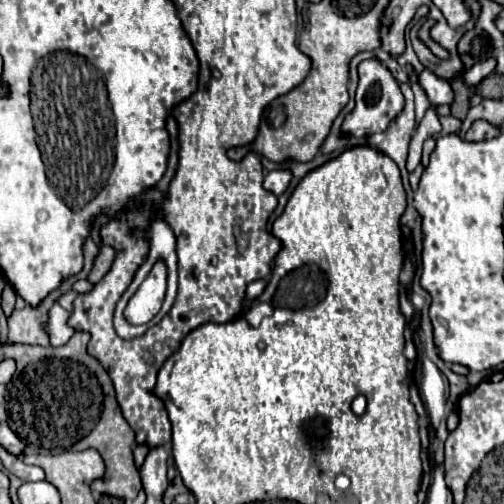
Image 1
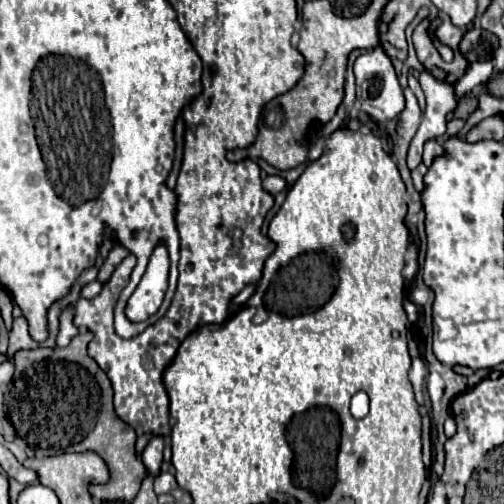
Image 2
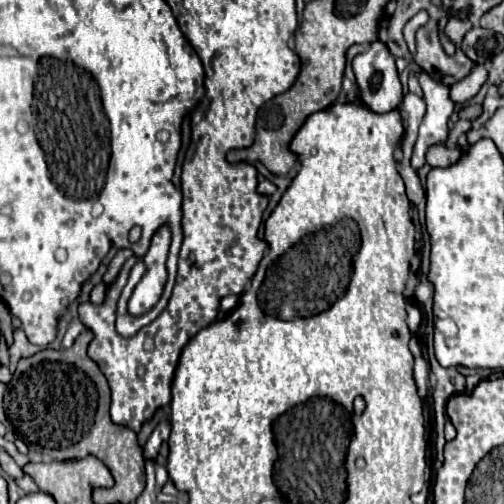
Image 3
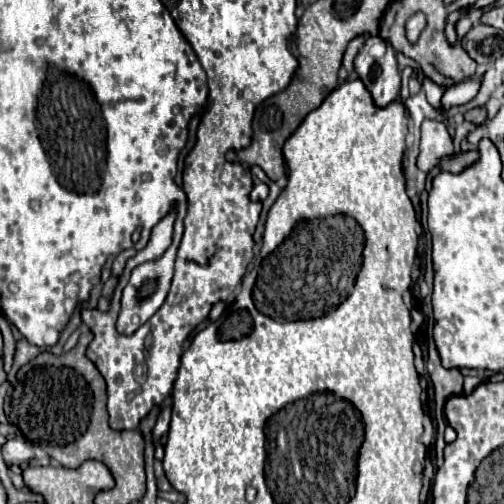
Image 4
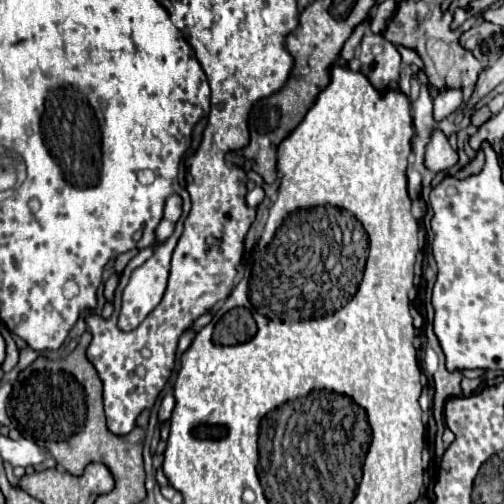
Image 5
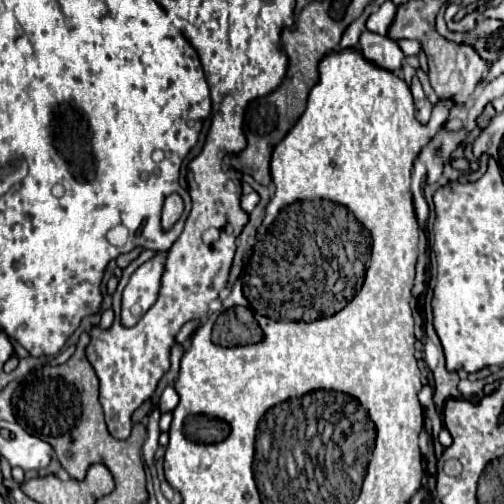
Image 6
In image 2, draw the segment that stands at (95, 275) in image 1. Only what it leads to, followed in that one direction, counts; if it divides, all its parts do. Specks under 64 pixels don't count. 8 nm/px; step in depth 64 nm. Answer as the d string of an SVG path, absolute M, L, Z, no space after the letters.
M114 246L114 248L108 252L108 256L106 256L106 260L104 260L104 264L102 264L100 272L98 272L98 282L104 284L104 282L112 276L116 264L120 264L120 260L126 258L128 254L130 254L130 252L128 252L124 246Z

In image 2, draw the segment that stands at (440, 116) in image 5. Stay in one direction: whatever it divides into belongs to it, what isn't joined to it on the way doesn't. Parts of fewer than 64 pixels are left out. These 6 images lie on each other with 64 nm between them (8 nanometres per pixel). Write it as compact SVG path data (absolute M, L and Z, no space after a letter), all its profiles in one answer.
M492 62L470 64L466 74L454 86L456 88L456 96L464 96L464 94L472 92L472 88L486 84L490 80L490 76L492 76Z

